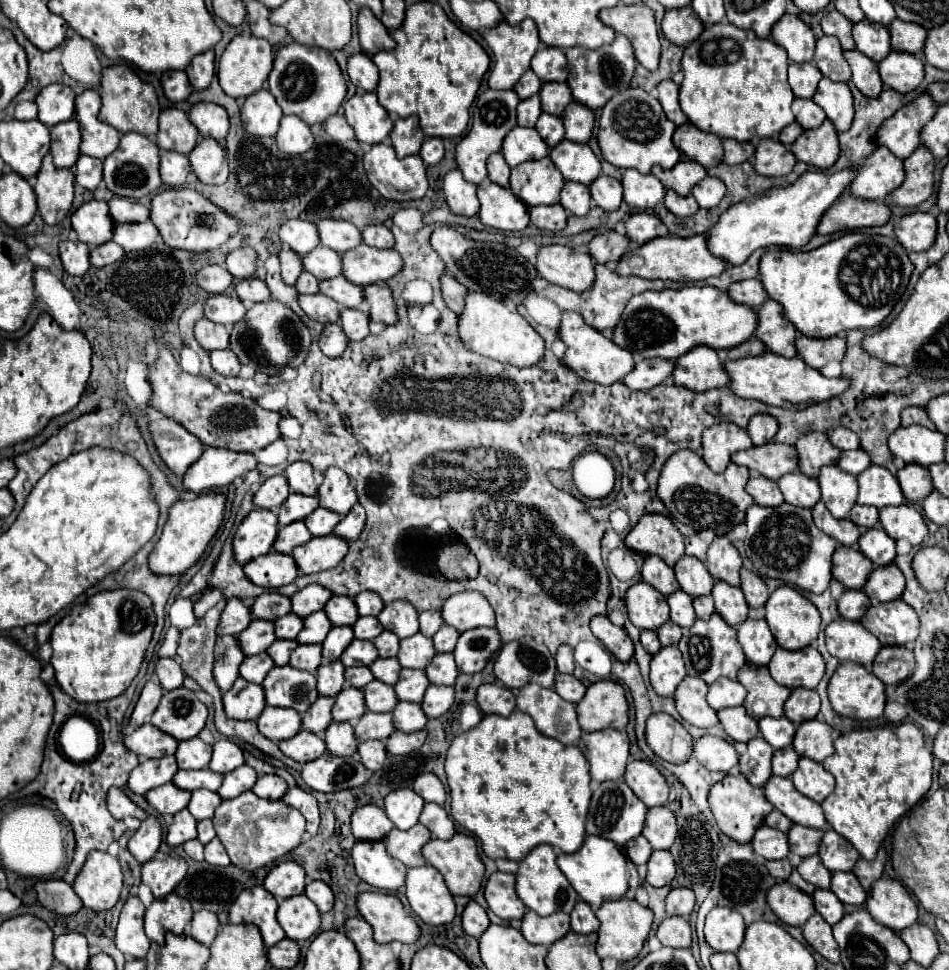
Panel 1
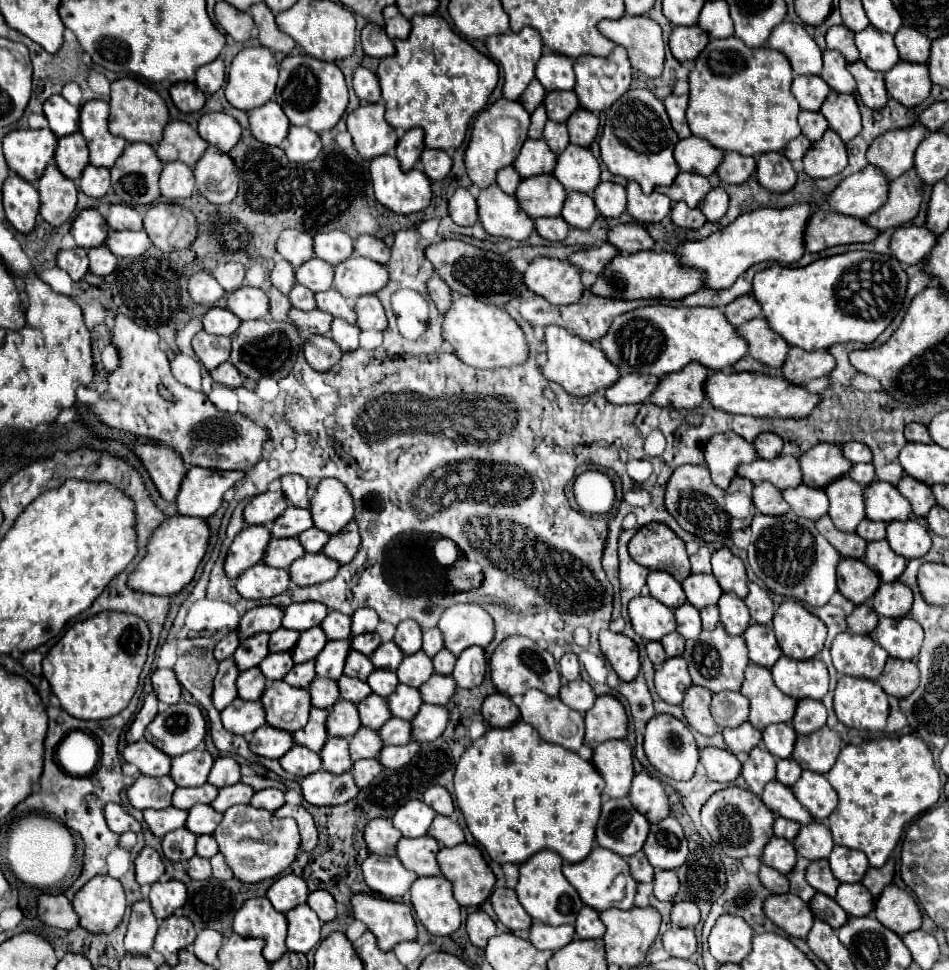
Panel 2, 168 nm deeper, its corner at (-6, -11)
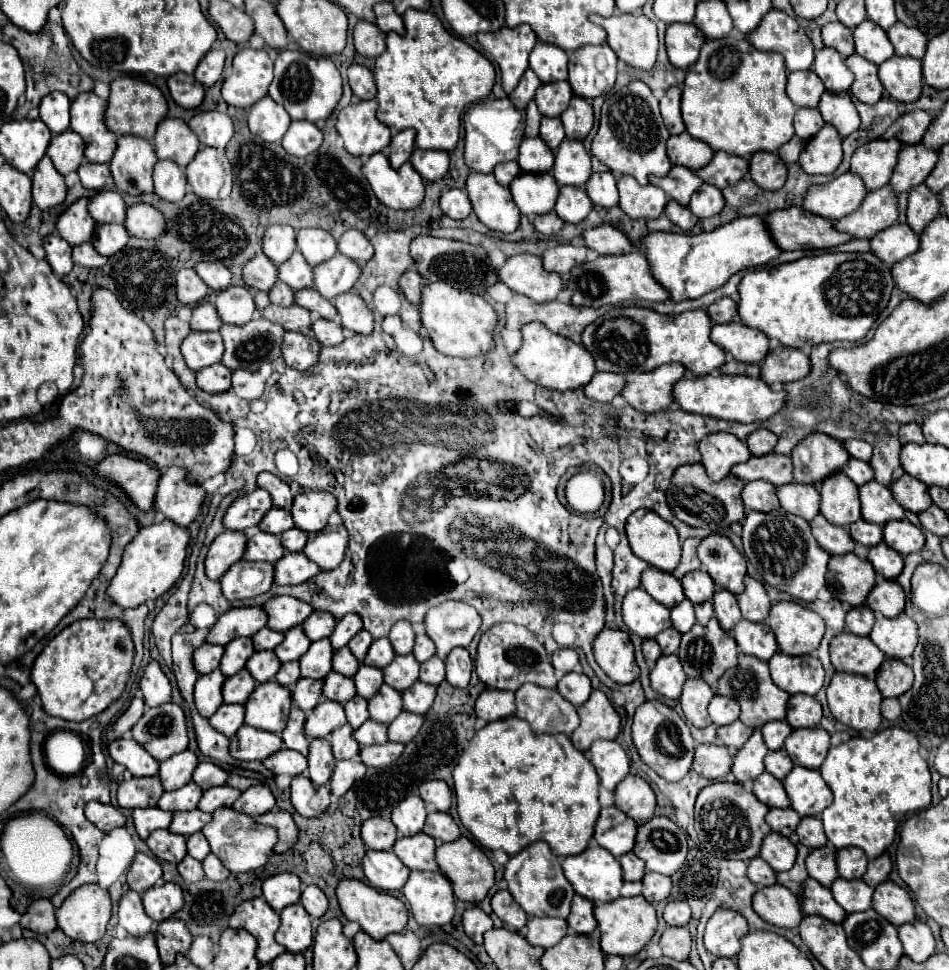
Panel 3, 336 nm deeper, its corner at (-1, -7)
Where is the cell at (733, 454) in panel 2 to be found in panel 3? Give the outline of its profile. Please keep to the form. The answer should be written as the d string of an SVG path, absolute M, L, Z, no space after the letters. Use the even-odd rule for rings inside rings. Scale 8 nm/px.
M723 432L705 436L699 444L699 452L703 456L701 464L713 482L723 480L729 474L731 466L747 462L751 458L751 452L743 440Z

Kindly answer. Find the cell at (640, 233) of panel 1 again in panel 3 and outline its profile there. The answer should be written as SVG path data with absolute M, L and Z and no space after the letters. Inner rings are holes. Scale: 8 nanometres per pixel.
M609 224L583 232L583 242L589 250L595 250L601 256L629 254L633 250L633 244L629 242L629 238L621 230L617 230L615 226L609 226Z

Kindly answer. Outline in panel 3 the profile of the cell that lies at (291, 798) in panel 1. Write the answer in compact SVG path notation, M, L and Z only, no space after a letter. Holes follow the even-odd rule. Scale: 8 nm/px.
M275 810L275 812L267 812L267 814L261 814L255 818L255 822L263 824L263 826L273 826L277 830L277 844L273 848L275 854L281 854L281 852L287 852L289 848L293 848L293 844L297 842L297 826L291 818L289 812L281 812L281 810Z

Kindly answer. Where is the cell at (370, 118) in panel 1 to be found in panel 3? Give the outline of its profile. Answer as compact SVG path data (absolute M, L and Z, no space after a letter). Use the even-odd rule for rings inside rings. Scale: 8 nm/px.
M353 102L339 110L337 132L345 140L345 150L353 156L371 156L381 152L391 142L389 128L375 118L377 102Z

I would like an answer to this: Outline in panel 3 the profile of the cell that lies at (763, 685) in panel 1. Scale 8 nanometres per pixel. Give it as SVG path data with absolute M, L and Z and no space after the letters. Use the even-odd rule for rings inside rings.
M739 654L739 664L735 668L729 668L719 678L717 692L721 696L727 696L727 698L735 700L741 706L741 722L747 724L749 728L761 728L763 724L767 724L771 720L785 720L789 696L781 688L775 688L773 680L769 676L767 662L763 662L763 660L755 658L755 656ZM775 716L781 716L781 718L775 718Z

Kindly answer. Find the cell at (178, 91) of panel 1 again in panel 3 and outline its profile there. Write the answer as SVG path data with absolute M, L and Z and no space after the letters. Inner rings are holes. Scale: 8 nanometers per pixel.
M177 72L167 80L171 98L185 110L195 110L201 106L205 98L205 86L195 80L195 76Z

